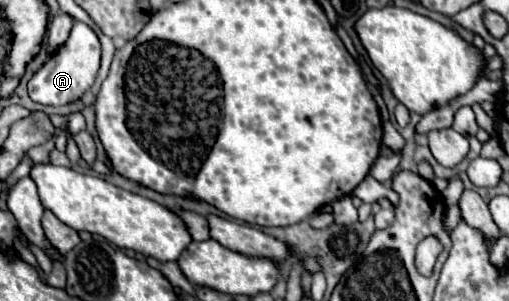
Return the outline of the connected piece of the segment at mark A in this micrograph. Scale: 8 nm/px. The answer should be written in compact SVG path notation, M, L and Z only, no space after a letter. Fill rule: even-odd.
M75 22L69 40L45 62L45 66L29 80L29 96L39 104L63 106L79 100L95 82L101 58L101 44L97 34L83 22Z

